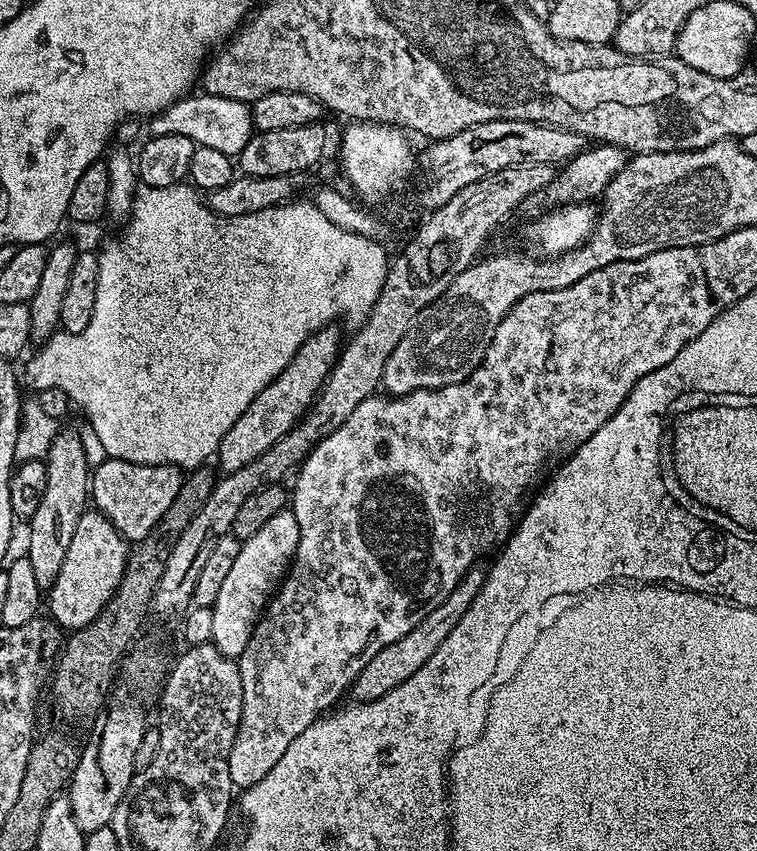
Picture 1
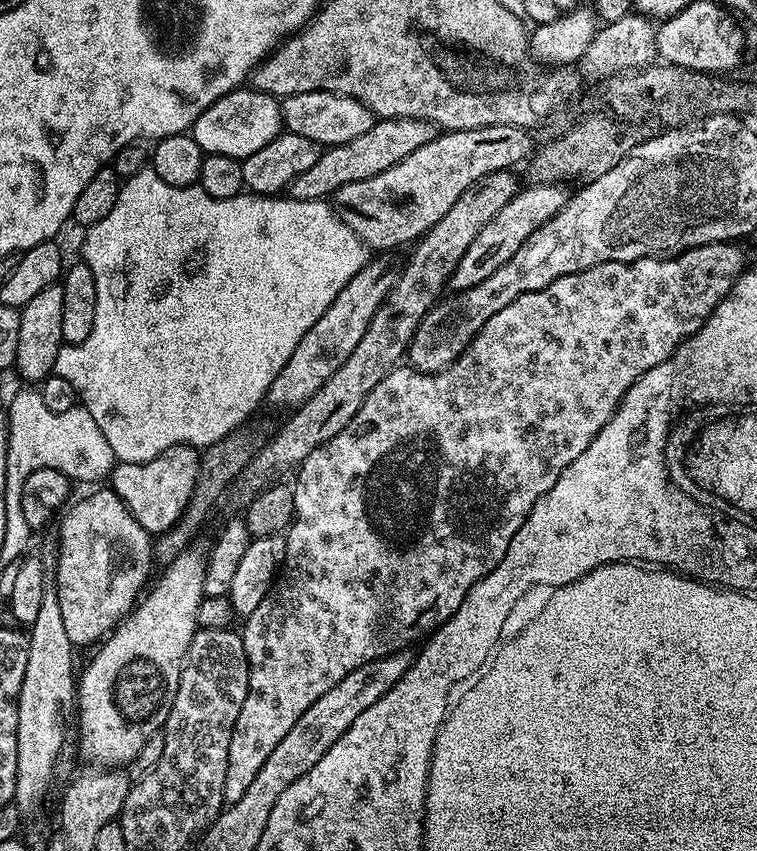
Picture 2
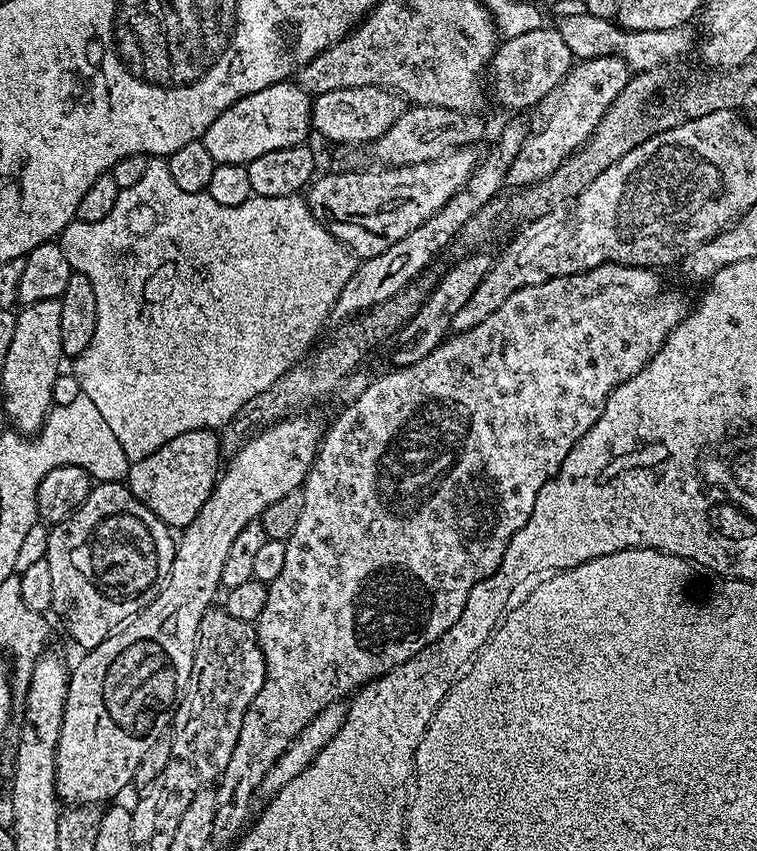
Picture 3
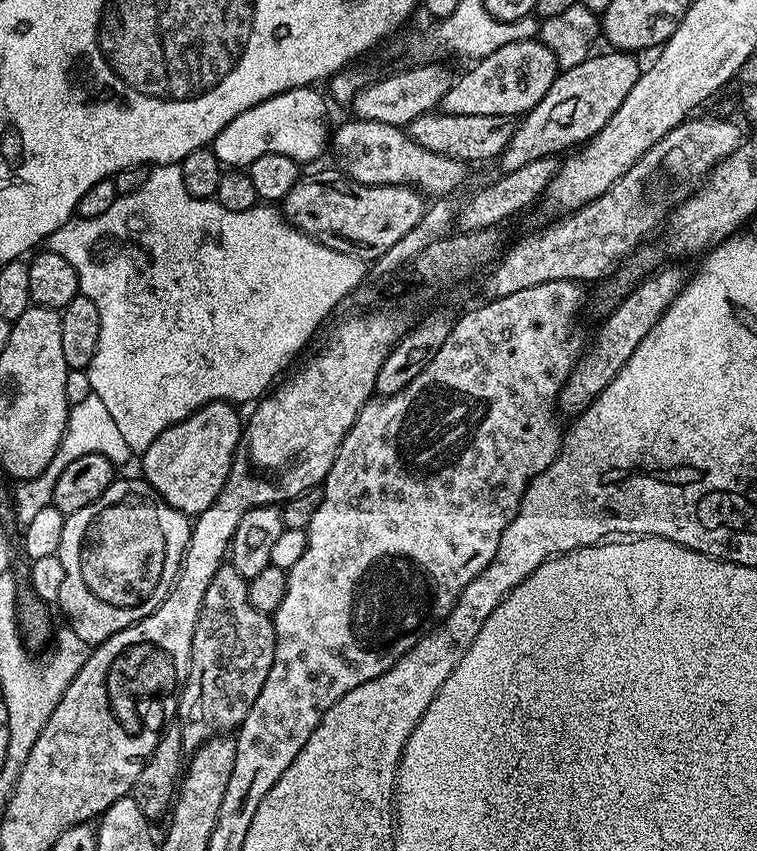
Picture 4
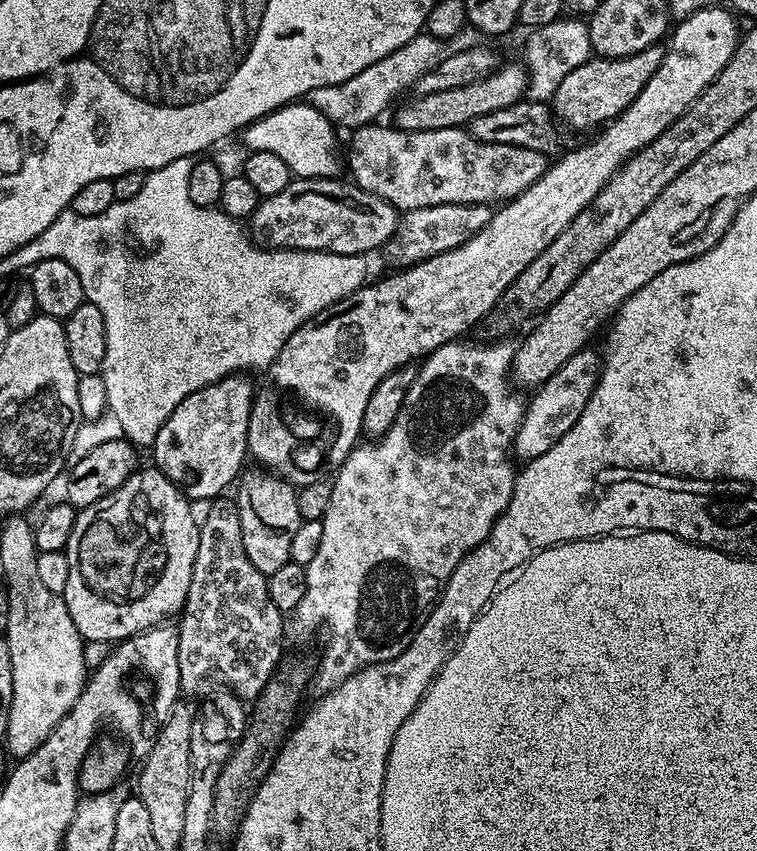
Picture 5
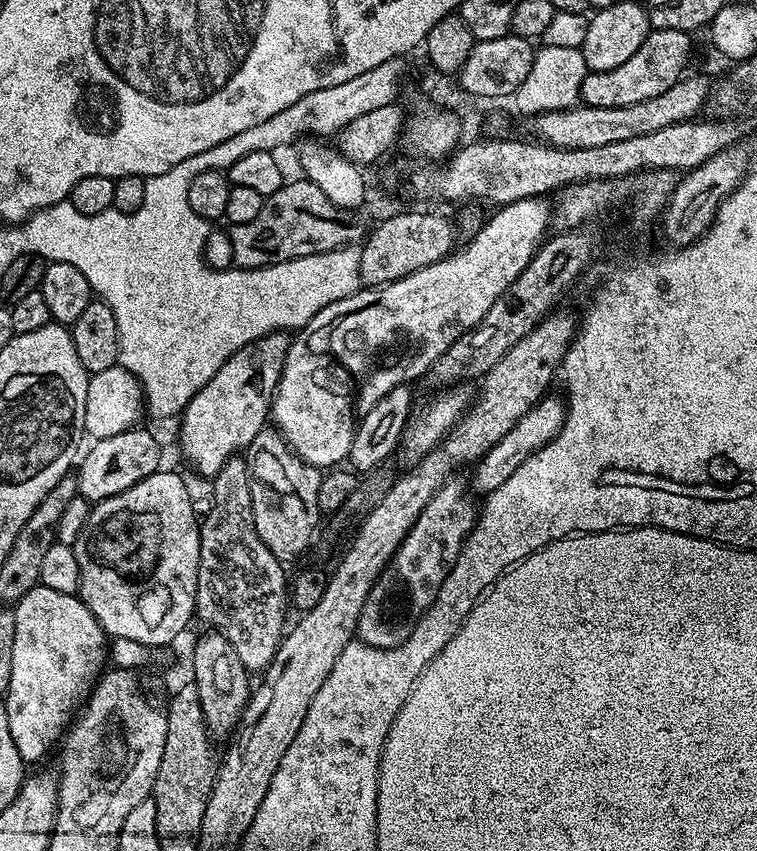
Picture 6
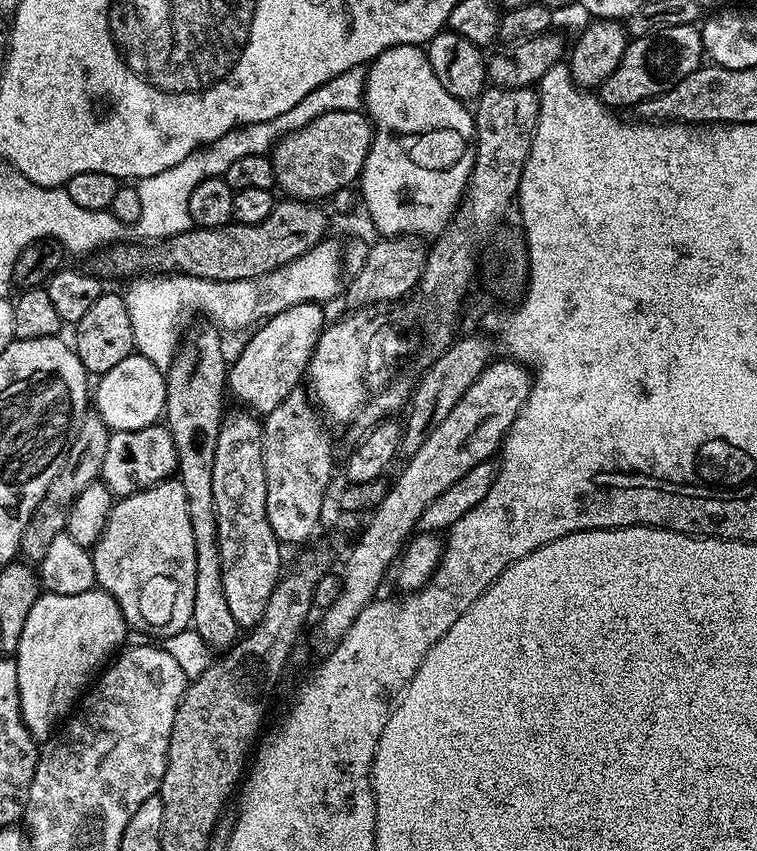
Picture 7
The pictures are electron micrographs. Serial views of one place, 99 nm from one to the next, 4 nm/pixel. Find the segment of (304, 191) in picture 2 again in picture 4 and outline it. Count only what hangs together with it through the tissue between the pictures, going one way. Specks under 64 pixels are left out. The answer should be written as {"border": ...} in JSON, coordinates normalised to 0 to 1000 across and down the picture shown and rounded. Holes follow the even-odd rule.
{"border":[[[564,132],[538,147],[536,155],[552,172],[612,190],[621,188],[654,189],[674,167],[679,146],[672,137],[647,134],[589,134]]]}

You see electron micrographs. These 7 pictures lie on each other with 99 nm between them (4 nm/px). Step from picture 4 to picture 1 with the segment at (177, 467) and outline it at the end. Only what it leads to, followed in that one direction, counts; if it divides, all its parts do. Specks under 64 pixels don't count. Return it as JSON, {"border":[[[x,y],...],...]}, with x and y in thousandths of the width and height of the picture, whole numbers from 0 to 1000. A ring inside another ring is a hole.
{"border":[[[141,538],[120,556],[119,588],[125,600],[133,602],[164,629],[165,635],[178,637],[193,632],[193,627],[198,627],[198,623],[203,623],[209,609],[214,609],[214,604],[219,604],[225,590],[230,590],[230,585],[234,584],[243,561],[244,556],[239,551],[231,550],[229,545],[178,545],[165,541]]]}

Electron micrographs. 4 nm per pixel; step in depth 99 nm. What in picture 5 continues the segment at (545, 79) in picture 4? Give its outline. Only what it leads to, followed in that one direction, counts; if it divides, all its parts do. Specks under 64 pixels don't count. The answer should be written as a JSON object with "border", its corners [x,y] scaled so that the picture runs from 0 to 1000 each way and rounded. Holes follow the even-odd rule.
{"border":[[[666,73],[641,94],[621,96],[616,101],[605,101],[601,106],[579,106],[567,113],[544,115],[540,122],[530,121],[522,128],[522,132],[524,130],[523,141],[520,141],[522,149],[531,154],[589,153],[592,149],[613,150],[626,139],[637,139],[637,134],[653,134],[653,129],[679,125],[684,119],[694,116],[700,103],[697,100],[700,86],[691,74],[687,75]]]}

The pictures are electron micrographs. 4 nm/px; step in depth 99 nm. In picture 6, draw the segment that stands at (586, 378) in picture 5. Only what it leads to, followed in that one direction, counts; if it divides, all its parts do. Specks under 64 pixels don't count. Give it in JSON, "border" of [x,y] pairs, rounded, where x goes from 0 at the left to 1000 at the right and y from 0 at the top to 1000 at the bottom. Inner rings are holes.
{"border":[[[720,464],[717,470],[712,470],[695,486],[690,486],[690,491],[684,491],[679,505],[674,505],[674,510],[668,510],[668,515],[663,515],[641,536],[635,536],[627,543],[622,551],[625,555],[621,573],[630,584],[638,585],[646,583],[653,576],[658,576],[658,571],[663,571],[663,566],[668,566],[668,562],[674,562],[674,557],[679,557],[679,552],[684,552],[684,548],[690,548],[690,543],[695,543],[695,538],[700,538],[700,533],[716,529],[716,524],[725,522],[742,505],[748,475],[741,467],[738,470],[737,467],[729,464]]]}

